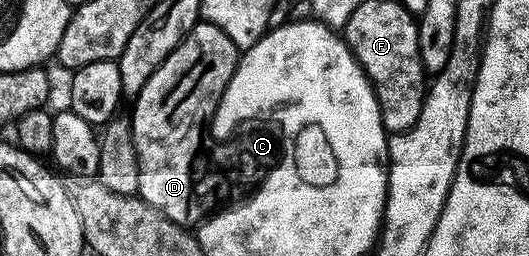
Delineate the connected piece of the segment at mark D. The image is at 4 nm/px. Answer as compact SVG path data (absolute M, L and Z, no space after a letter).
M199 20L178 44L176 51L172 51L172 55L168 55L168 59L164 59L164 63L160 63L156 71L152 71L148 83L144 83L138 96L133 98L134 146L140 167L137 196L178 225L197 226L219 204L220 185L218 189L217 179L210 174L212 153L209 148L206 150L206 141L208 145L214 113L218 110L218 104L232 75L238 70L239 60L240 50L232 43L232 39L228 39L228 35L224 35L224 31L220 31L220 27L216 27L211 21Z

